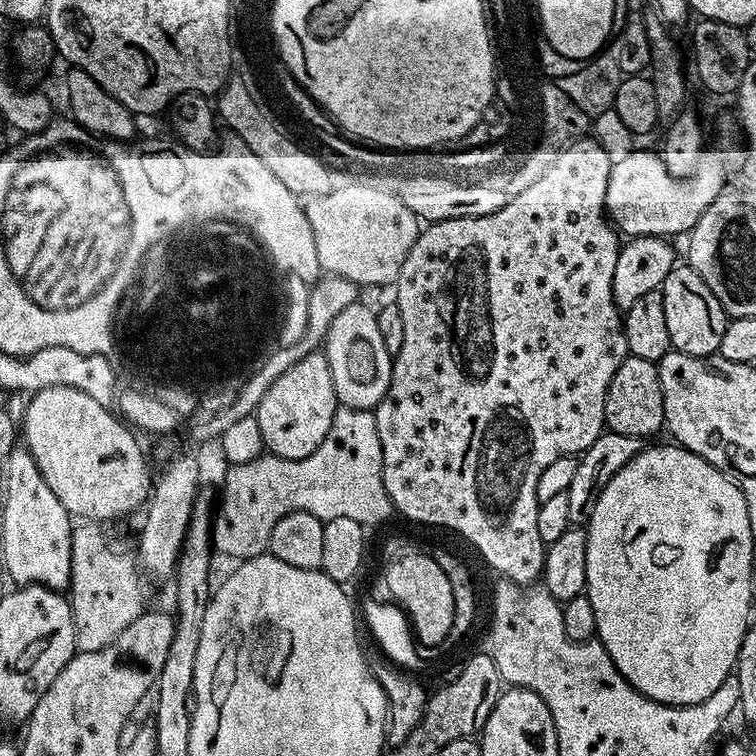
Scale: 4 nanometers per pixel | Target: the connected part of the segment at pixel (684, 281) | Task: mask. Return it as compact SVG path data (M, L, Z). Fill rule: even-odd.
M691 266L674 267L664 280L662 291L666 306L666 330L670 330L673 349L691 356L719 353L722 334L726 334L730 317L718 298L714 298L710 286L702 282L700 275Z

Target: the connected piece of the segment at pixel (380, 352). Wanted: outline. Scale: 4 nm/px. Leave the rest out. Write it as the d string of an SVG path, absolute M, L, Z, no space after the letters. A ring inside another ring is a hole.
M357 302L346 306L346 310L342 310L342 312L330 322L328 337L324 339L322 351L324 357L328 359L337 401L346 408L375 409L390 386L392 361L394 359L393 353L388 352L386 345L382 343L382 334L378 331L376 312L373 311L373 309L368 309L367 306L364 305L364 302Z

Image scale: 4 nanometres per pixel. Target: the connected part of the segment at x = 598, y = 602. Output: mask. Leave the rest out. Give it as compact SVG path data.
M667 443L661 448L645 447L634 459L626 462L626 466L622 466L622 470L618 470L614 478L610 478L610 482L606 482L606 486L600 490L600 497L586 525L586 595L590 598L590 604L594 606L596 636L610 654L614 666L618 666L622 678L626 678L626 682L630 682L630 686L634 686L634 690L638 690L648 700L673 704L677 708L706 702L706 698L710 698L710 694L714 694L714 690L718 690L718 686L722 686L726 678L733 675L744 635L750 627L748 611L752 608L754 534L750 530L748 507L735 480L719 472L698 454L688 452L675 443Z

